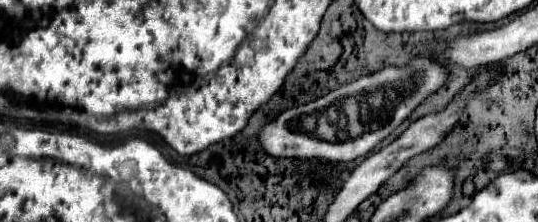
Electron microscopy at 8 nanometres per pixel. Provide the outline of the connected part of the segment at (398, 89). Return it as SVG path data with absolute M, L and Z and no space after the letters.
M424 55L412 59L404 67L386 67L374 75L330 91L312 103L280 113L260 129L260 147L272 157L322 157L328 161L352 161L366 155L376 143L386 139L410 115L410 111L444 81L444 67L436 59L430 65L430 57Z

